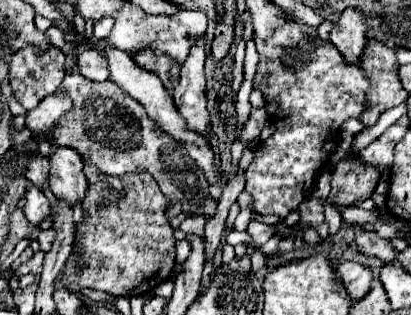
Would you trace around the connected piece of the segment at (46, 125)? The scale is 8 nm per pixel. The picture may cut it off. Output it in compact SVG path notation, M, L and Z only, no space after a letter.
M62 93L48 95L48 99L42 99L36 109L26 113L26 127L32 129L34 139L38 133L46 135L48 131L52 131L54 121L60 119L70 109L72 109L72 101L68 95L62 95Z

